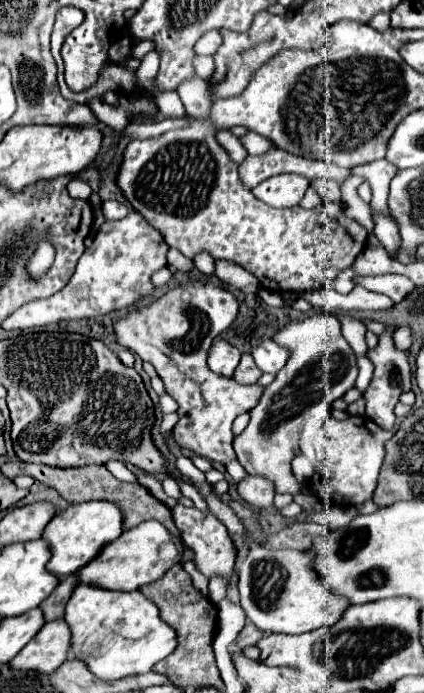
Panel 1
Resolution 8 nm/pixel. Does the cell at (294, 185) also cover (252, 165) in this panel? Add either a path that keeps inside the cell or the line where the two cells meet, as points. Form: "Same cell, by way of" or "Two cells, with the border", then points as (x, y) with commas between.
Two cells, with the border (252, 190), (263, 180), (284, 173), (303, 175), (309, 178), (311, 182)

